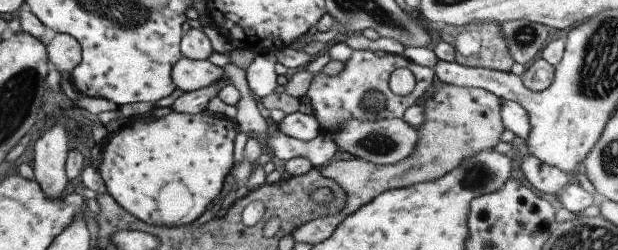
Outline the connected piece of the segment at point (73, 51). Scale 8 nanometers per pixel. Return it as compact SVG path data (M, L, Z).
M56 33L46 46L46 55L53 68L61 73L70 73L80 62L81 48L71 35Z

